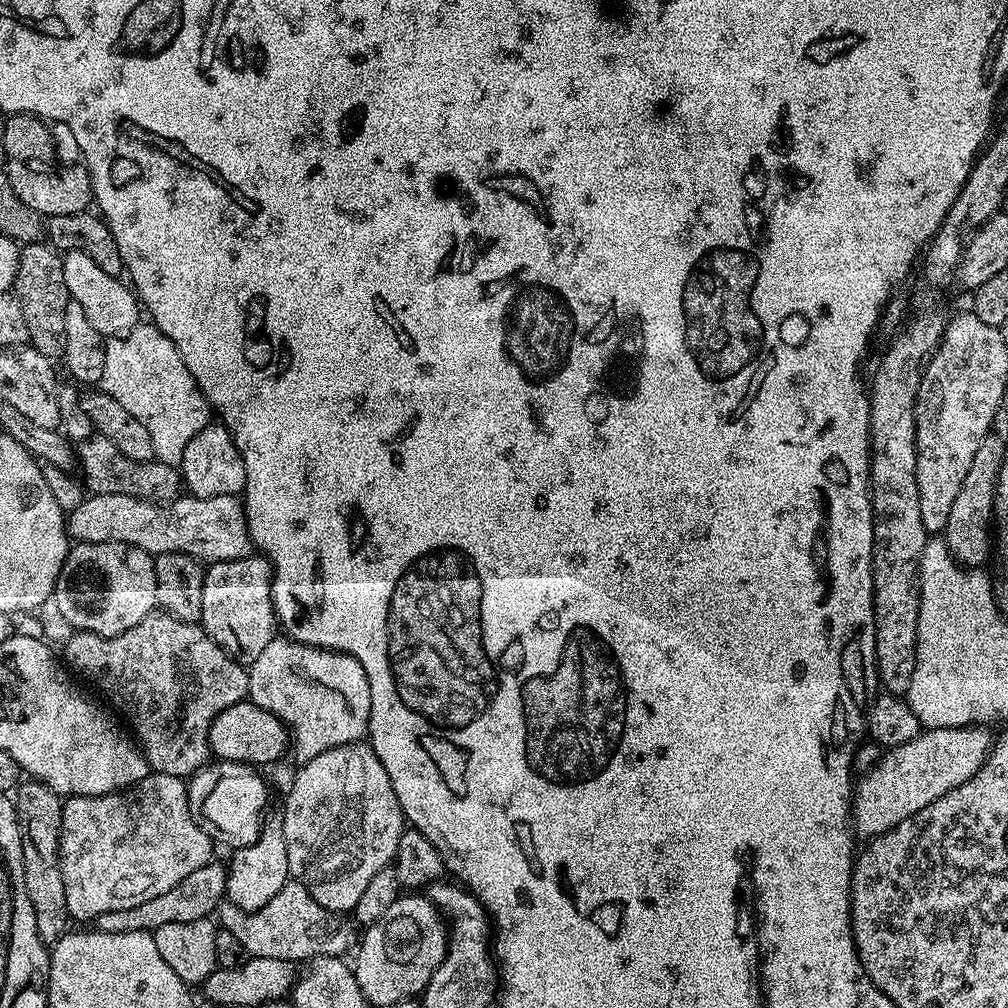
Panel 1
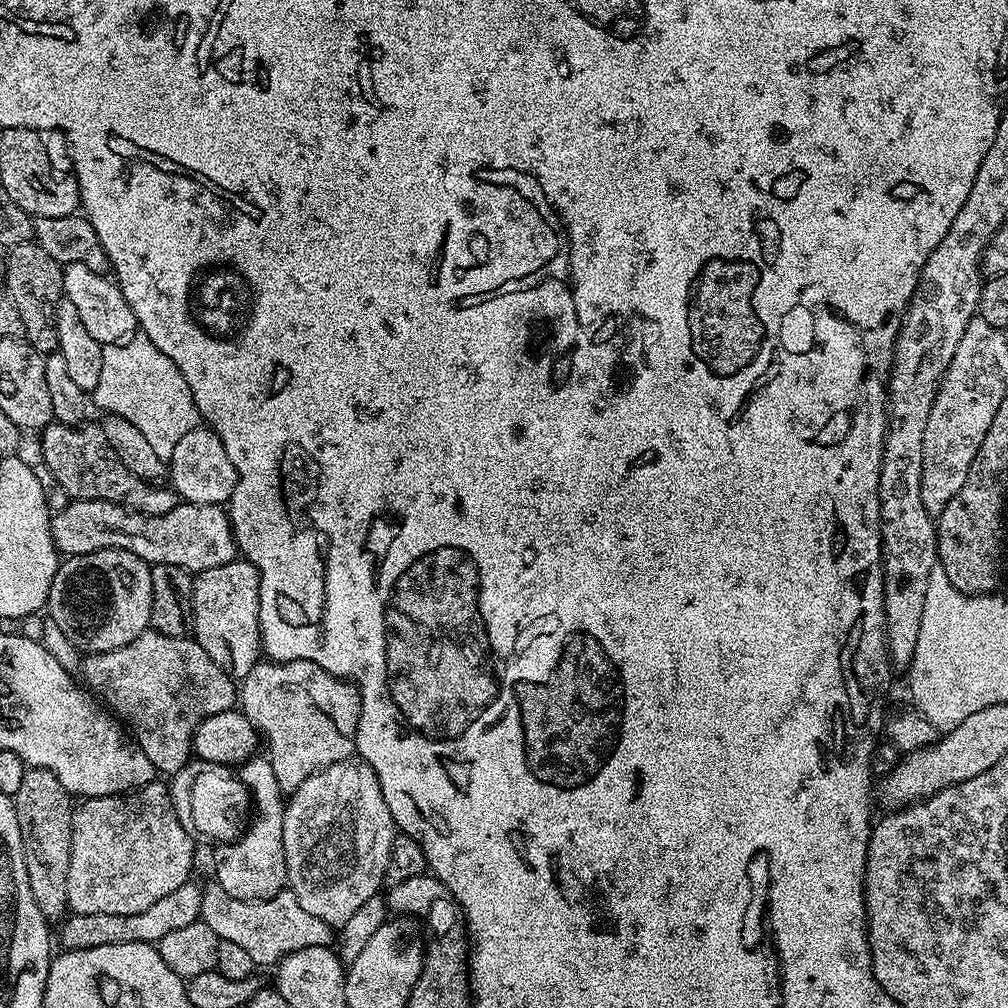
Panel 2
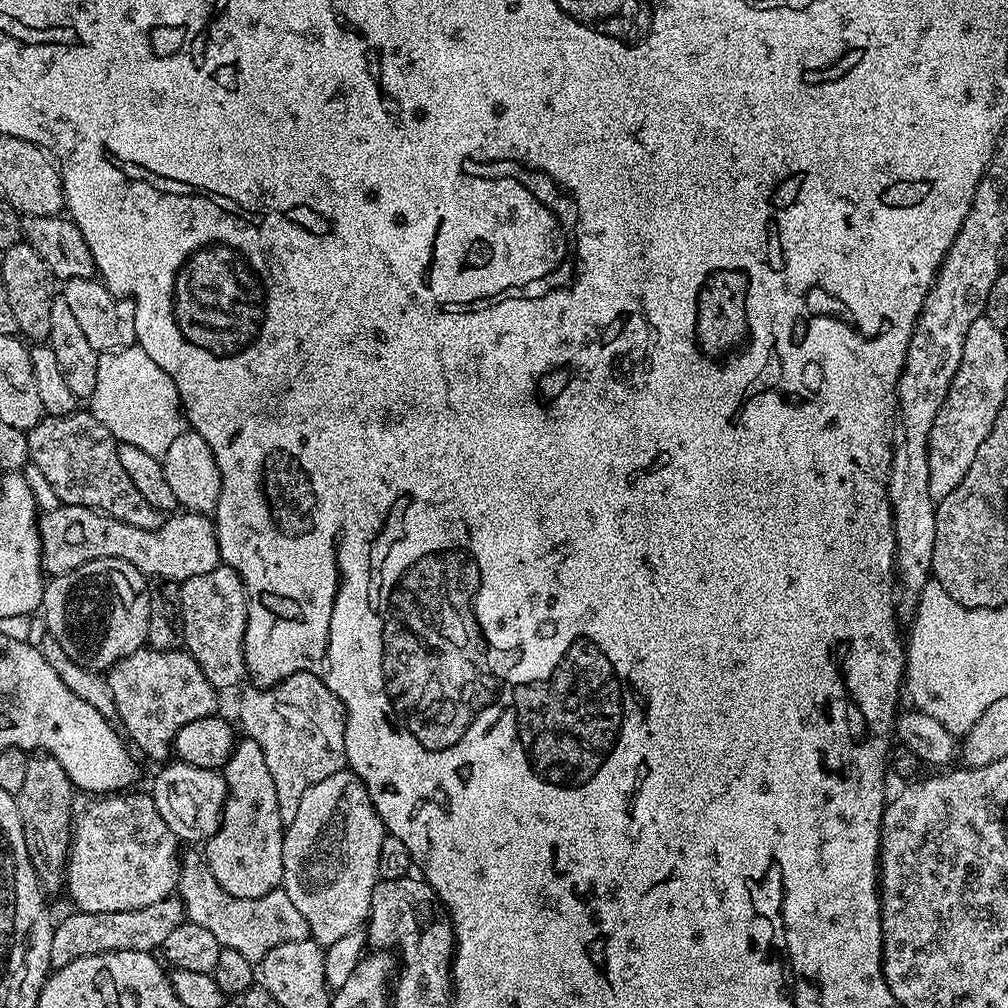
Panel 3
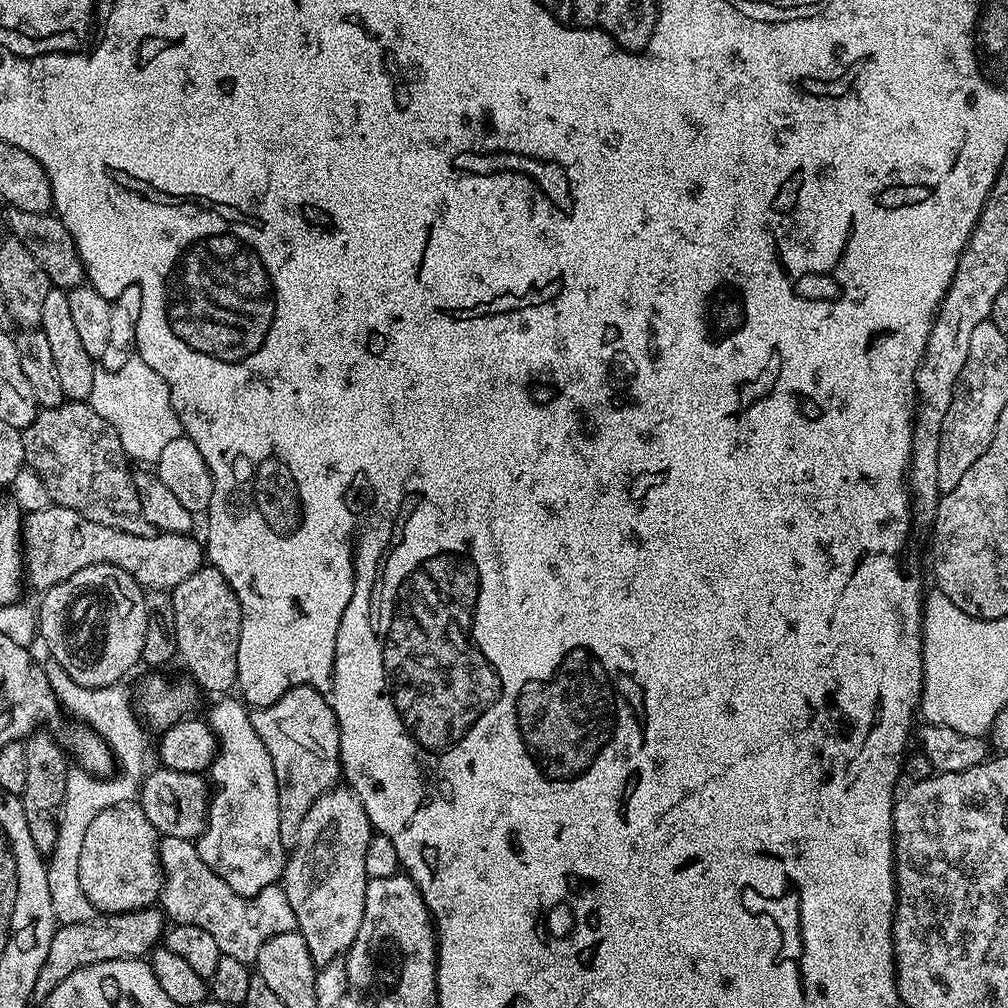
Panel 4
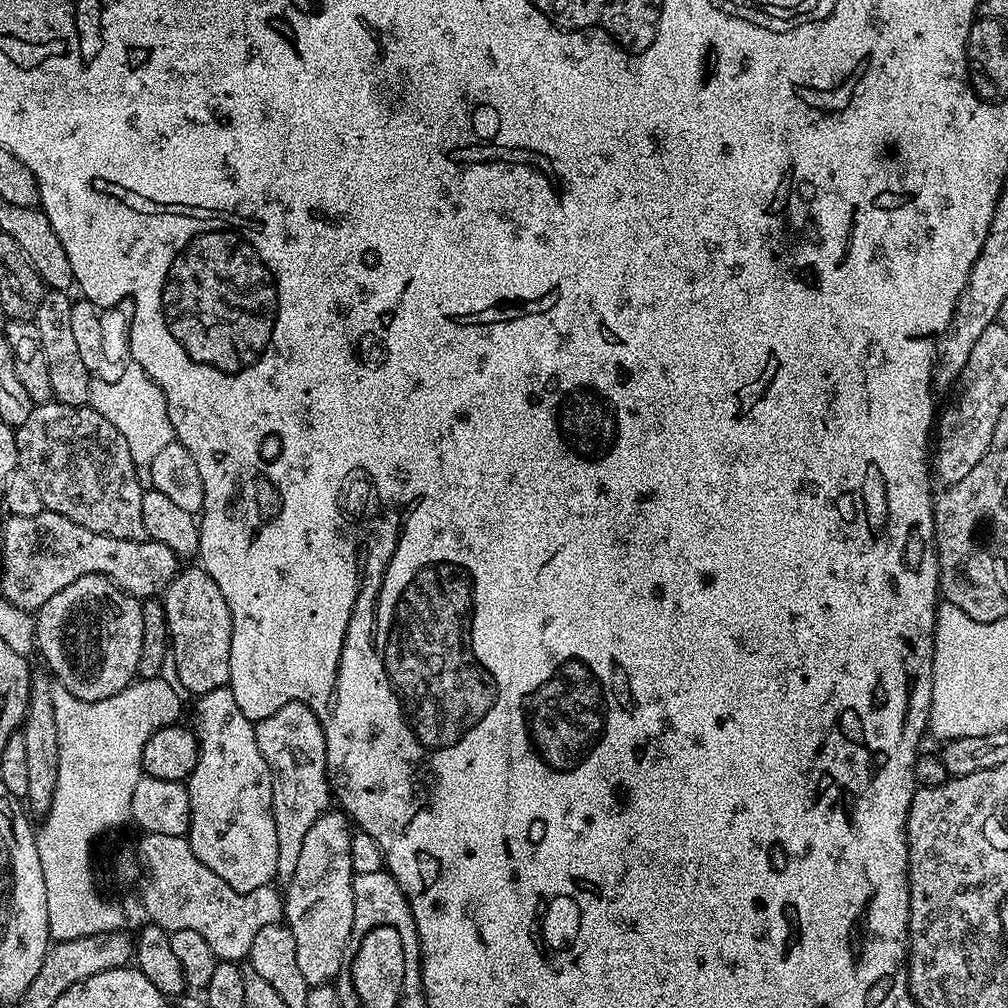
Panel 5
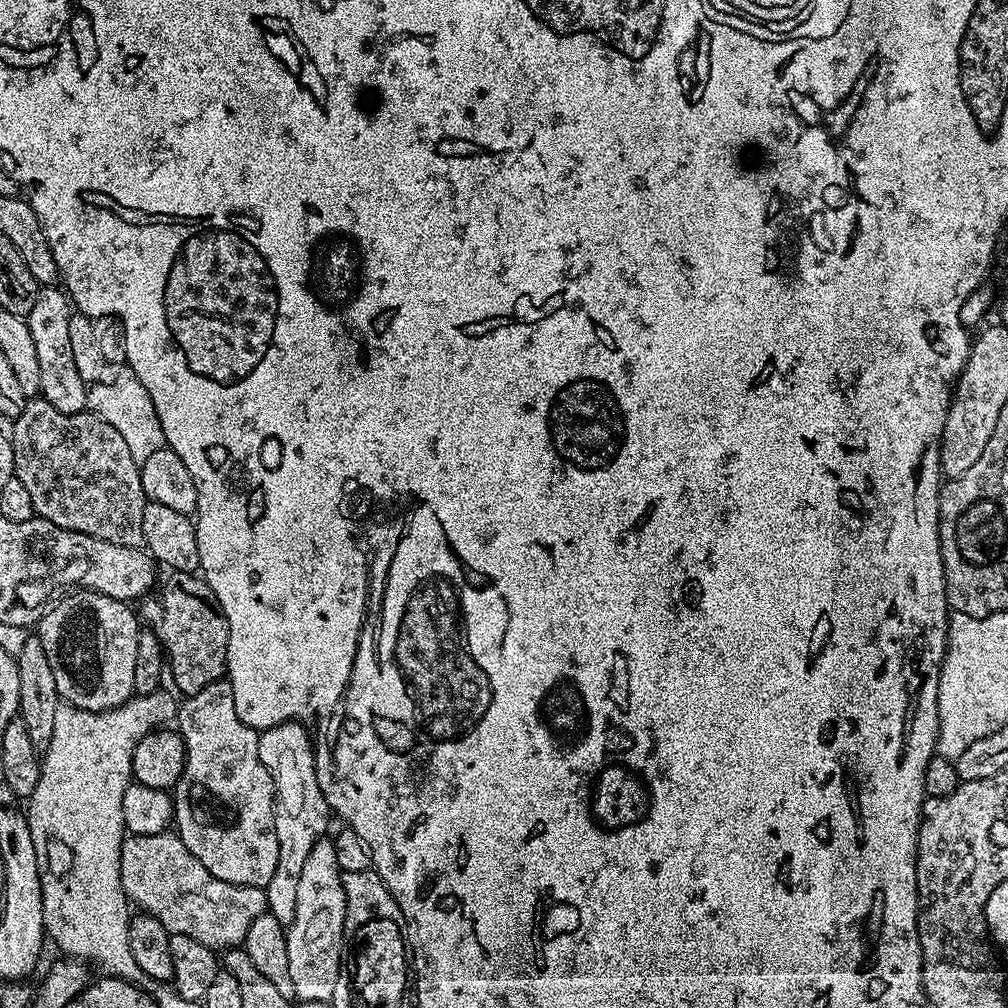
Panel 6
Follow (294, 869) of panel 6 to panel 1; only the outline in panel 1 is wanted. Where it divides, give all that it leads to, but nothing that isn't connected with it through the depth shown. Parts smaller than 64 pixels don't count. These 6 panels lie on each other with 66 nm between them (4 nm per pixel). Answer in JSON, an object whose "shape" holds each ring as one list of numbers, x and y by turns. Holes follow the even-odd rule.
{"shape":[[274,638,254,662,247,665,247,699,274,714,290,733,290,752,303,762,331,748,365,739,370,718,370,682,362,662,345,652]]}

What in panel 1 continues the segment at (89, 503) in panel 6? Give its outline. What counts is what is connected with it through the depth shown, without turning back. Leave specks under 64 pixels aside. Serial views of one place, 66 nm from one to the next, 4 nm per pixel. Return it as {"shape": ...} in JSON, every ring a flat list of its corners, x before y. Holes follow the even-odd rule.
{"shape":[[93,434,89,440,79,441,78,444,78,468,80,464,80,472,82,484,89,493,95,494,105,492,106,494,130,494,134,498,142,498,143,500,154,500,157,502,167,502,175,500,182,492,182,477,173,465,163,464,158,459,150,460,131,460,126,458,126,454,119,452,105,436]]}

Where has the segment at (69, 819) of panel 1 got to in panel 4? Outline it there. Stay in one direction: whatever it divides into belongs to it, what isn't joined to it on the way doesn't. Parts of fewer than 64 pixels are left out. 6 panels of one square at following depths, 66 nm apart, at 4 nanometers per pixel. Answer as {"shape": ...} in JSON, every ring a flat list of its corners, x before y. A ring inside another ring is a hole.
{"shape":[[139,803,119,804,117,808,102,810,90,822,86,838,82,838,82,854,78,858,78,882,82,882,82,894,90,898,97,913,134,912,137,908,155,905,160,898,160,889,164,887,164,870,160,866,161,833,146,818]]}

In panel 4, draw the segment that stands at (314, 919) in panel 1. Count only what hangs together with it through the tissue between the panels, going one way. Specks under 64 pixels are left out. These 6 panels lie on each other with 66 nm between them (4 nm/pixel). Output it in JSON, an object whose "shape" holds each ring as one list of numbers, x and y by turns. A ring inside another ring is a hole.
{"shape":[[164,836,160,841,160,866,164,870,164,887,160,889,159,907,172,924,189,924,206,930,218,942,221,956,238,958,251,965,262,944,278,934,296,931,294,910,279,883,266,886,253,896,239,896,202,862,196,845,186,838]]}

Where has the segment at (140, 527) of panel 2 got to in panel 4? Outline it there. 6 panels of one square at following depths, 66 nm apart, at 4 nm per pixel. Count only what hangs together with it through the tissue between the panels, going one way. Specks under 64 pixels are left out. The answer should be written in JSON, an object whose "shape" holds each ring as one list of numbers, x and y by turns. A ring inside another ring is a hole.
{"shape":[[51,506,42,510,34,510,27,513,22,520,22,551,24,554,24,571,29,585,47,590,54,587,58,582,70,578,70,574,78,574,86,566,95,564,113,564,126,574,130,574,140,583,141,588,162,588,171,590,177,588,190,574,194,574,199,568,205,567,206,548,203,543,195,540,195,535,182,532,156,532,150,536,142,534,130,534,118,530,114,526,102,526,102,522,90,522,82,518,69,508]]}

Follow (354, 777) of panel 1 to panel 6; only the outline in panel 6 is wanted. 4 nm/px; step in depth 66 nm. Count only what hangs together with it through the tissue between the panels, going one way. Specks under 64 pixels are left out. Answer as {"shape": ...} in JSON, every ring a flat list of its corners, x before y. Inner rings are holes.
{"shape":[[321,838,314,846,314,850,310,850,310,858,306,858,306,866,302,866,302,878,298,878,298,898,294,909,294,922,287,925,286,931,288,941,286,942,286,954,290,954,290,962,288,969,290,970,290,982,294,982,294,997,297,1001,301,1000,305,1005,310,1002,318,1002,323,1005,325,1002,331,1001,333,996,337,994,335,986,337,985,340,959,344,950,344,927,346,926,346,894,342,890,342,873,338,866,338,854,336,853,335,843,331,839]]}

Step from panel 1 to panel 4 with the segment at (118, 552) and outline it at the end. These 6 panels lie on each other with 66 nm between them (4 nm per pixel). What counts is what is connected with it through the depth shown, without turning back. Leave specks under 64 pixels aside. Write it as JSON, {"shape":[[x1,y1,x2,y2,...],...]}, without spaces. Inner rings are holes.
{"shape":[[95,564,78,570,78,574,70,574,62,582,47,589,43,593,44,601,38,604,39,629,38,636,48,647,47,655,78,686,87,688,105,688,111,684,121,683,124,675,131,670,135,664,141,663,142,642,146,642,146,598,145,589,126,570,122,570,113,564]]}

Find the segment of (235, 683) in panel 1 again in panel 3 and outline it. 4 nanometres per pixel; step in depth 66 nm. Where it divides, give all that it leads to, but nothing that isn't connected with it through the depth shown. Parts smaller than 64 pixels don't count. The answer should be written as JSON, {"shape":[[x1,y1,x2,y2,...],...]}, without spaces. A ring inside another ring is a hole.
{"shape":[[145,646,109,668,106,679,110,694,114,694,116,716,124,723,123,731,126,736,128,731,127,739,134,748,136,743,135,751,141,757,167,761,173,755,180,728,186,726,186,722,194,722,217,711,218,689,206,678,187,650,161,650]]}

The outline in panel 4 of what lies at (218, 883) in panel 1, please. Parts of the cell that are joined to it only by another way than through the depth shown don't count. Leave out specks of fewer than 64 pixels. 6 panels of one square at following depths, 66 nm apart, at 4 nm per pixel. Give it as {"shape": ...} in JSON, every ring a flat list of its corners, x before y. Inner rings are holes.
{"shape":[[156,906,137,908,134,912,97,914,77,924,60,924,50,942,50,950,46,950,46,962,42,962,42,970,38,970,32,1000,39,1002,47,998,64,978,70,978,70,974,79,968,98,962,147,957,161,943,165,931,166,917]]}

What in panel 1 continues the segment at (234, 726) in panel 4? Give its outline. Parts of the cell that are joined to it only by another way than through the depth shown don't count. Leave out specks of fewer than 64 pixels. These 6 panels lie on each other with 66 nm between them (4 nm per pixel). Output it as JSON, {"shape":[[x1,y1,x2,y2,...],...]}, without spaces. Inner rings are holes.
{"shape":[[269,815,265,819,260,837,250,846,235,849,231,855,232,864,227,865,227,903,234,908,241,908,243,912,262,910,262,906,266,906,266,902,270,902,270,898,274,898,274,894,278,894,278,890,282,890,282,886,290,883,283,815]]}

